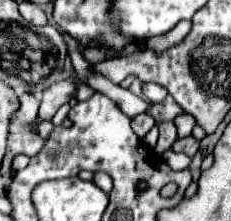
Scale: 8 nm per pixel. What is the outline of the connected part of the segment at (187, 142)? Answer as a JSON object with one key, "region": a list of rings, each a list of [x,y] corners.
{"region":[[[192,136],[178,138],[172,146],[172,152],[182,152],[182,154],[188,154],[188,156],[194,156],[196,150],[198,150],[198,140],[194,140]]]}

